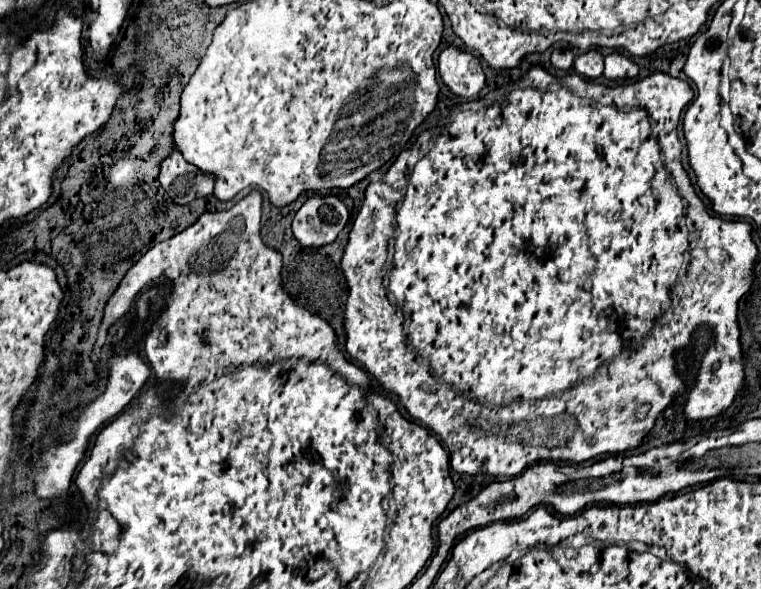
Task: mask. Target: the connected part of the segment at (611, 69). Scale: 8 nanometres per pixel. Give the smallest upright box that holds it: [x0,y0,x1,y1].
[604,52,638,82]

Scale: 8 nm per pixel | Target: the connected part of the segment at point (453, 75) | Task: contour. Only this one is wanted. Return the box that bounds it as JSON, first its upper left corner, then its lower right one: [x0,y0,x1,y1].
[438,46,486,100]

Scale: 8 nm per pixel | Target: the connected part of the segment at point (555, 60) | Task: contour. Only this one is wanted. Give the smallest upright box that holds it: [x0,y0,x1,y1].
[550,50,574,70]

